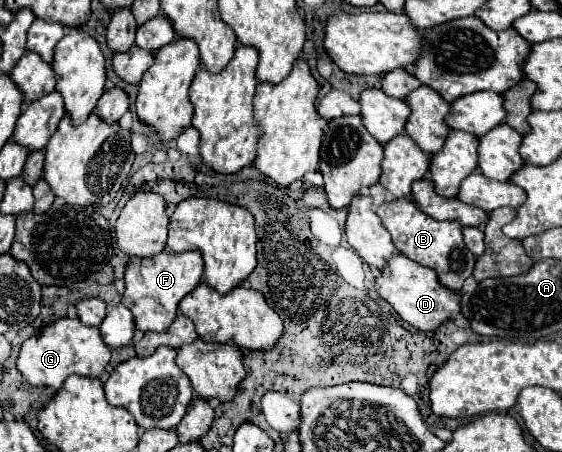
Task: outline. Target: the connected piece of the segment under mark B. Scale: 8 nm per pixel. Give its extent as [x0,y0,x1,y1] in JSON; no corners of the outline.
[376,201,476,291]

